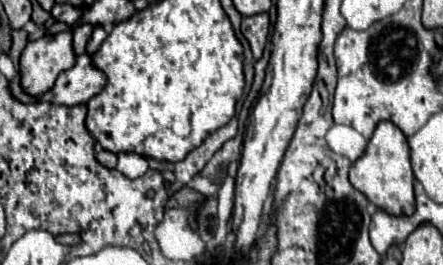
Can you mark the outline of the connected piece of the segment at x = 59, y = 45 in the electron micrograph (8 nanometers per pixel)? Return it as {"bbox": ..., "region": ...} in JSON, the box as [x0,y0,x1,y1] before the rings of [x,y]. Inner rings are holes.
{"bbox":[20,33,74,97],"region":[[[72,33],[48,35],[26,45],[20,55],[20,85],[30,97],[48,93],[56,77],[74,65]]]}

